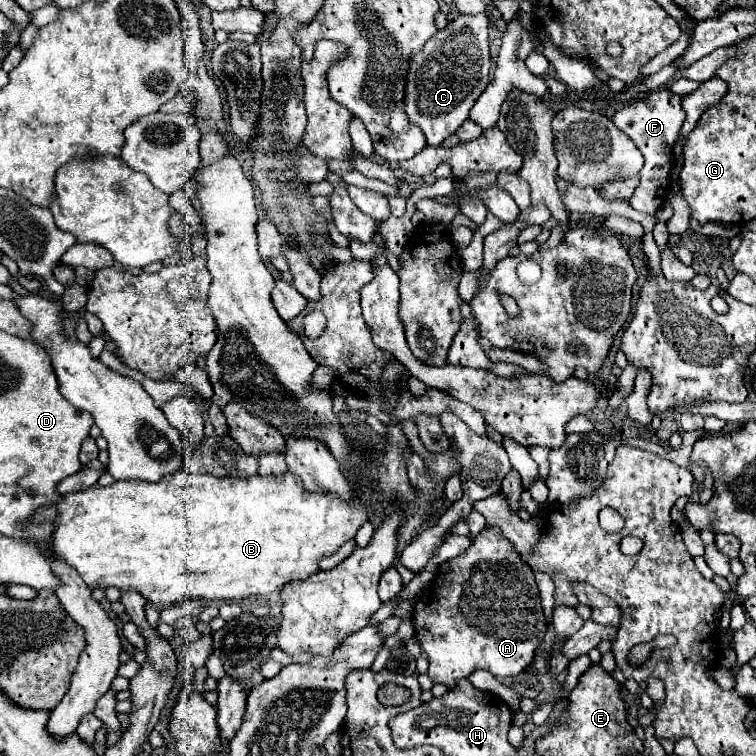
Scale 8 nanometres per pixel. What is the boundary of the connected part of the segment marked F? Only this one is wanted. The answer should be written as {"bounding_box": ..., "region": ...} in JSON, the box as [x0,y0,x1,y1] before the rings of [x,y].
{"bounding_box":[612,89,686,215],"region":[[[658,89],[658,91],[650,93],[650,97],[634,101],[634,103],[626,105],[624,109],[616,111],[616,115],[612,117],[614,125],[620,131],[624,131],[636,143],[640,153],[644,155],[644,167],[640,171],[640,185],[632,197],[632,207],[636,211],[654,215],[666,203],[666,195],[670,189],[670,171],[674,167],[672,147],[678,139],[680,125],[686,119],[684,109],[680,107],[680,101],[682,101],[682,97],[672,95],[668,89]]]}

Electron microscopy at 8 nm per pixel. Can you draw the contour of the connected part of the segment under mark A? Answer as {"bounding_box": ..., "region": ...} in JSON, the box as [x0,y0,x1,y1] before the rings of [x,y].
{"bounding_box":[412,527,546,687],"region":[[[486,527],[470,539],[472,545],[464,553],[438,567],[434,581],[420,591],[412,607],[414,639],[428,655],[428,675],[434,683],[444,683],[446,687],[454,687],[458,679],[468,677],[478,669],[486,669],[498,679],[520,675],[532,663],[532,653],[542,643],[546,633],[546,619],[542,613],[534,571],[528,563],[524,563],[516,547],[502,535],[500,527]]]}

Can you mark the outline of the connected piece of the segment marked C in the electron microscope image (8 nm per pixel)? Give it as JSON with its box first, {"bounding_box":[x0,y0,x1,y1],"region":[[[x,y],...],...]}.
{"bounding_box":[404,15,490,145],"region":[[[458,15],[434,39],[412,55],[404,85],[404,109],[416,123],[428,145],[440,145],[468,119],[468,111],[490,83],[490,15]]]}

